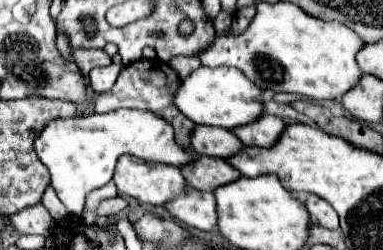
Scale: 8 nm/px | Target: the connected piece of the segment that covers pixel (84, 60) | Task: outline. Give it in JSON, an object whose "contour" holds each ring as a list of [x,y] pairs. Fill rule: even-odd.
{"contour":[[[76,49],[72,51],[72,59],[76,61],[82,75],[88,75],[90,69],[100,65],[110,65],[110,55],[106,55],[102,49]]]}

